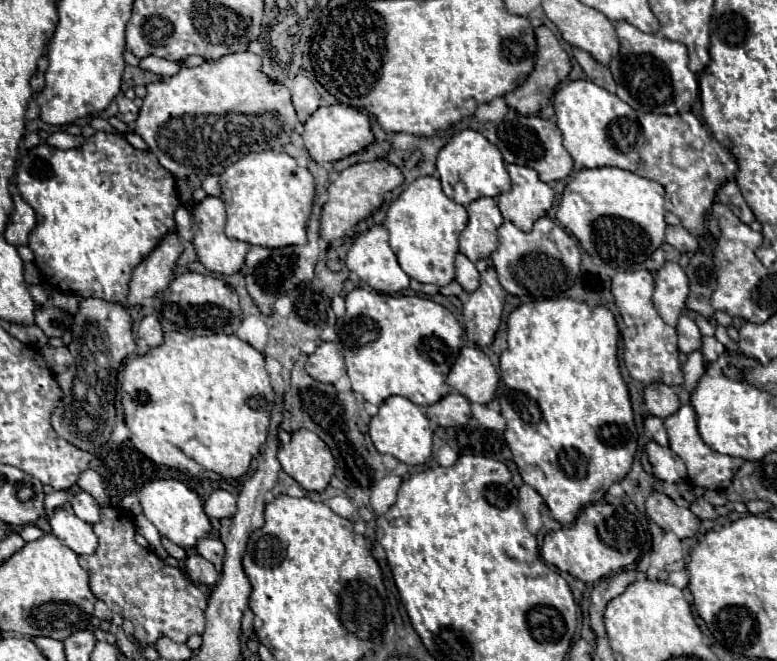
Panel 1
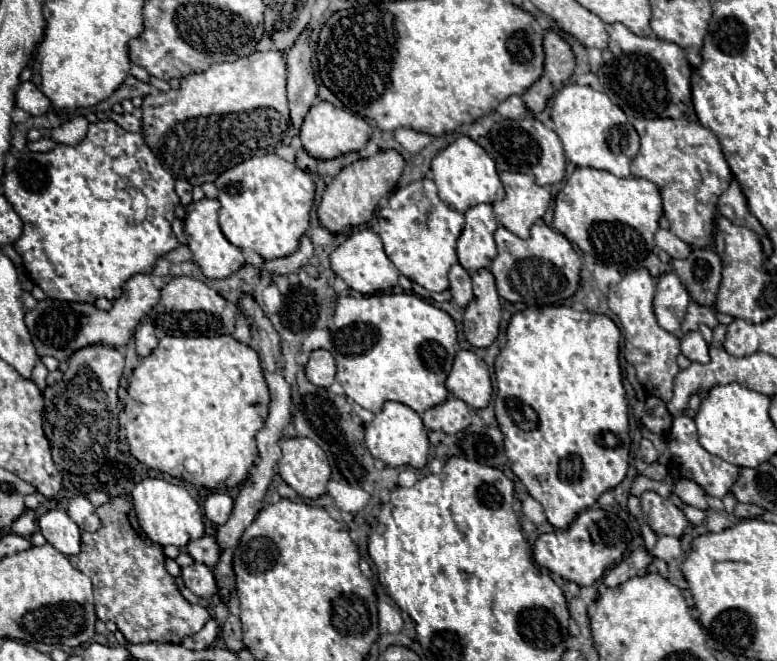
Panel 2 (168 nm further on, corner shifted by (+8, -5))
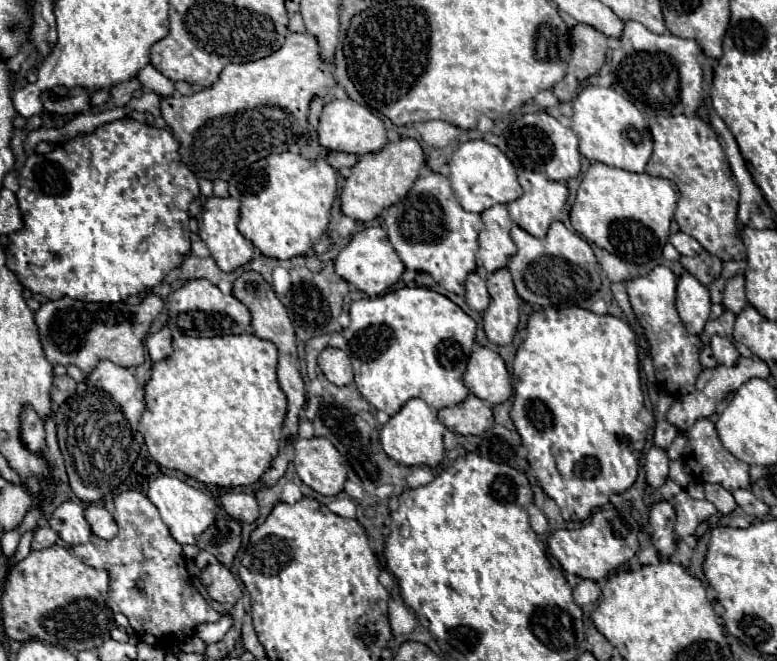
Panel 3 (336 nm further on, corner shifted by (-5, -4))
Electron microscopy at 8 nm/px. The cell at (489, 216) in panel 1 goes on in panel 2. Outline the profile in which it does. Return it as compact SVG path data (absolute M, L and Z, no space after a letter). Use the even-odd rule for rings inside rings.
M478 204L464 212L466 226L458 238L458 262L466 270L488 268L496 256L494 230L498 228L492 206Z

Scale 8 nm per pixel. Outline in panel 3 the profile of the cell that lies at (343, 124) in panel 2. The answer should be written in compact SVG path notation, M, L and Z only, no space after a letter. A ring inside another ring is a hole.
M333 99L323 107L319 123L319 143L331 151L345 151L355 155L377 153L387 143L383 121L373 115L367 107L359 105L353 99Z

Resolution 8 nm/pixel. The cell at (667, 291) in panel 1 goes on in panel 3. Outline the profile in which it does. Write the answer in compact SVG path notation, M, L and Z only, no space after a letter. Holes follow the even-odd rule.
M685 273L677 283L677 311L691 335L699 335L711 315L709 289Z

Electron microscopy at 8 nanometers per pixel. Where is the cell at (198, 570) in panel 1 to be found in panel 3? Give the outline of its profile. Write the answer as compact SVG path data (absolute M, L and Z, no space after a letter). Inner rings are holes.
M215 563L215 565L205 567L201 571L201 583L205 585L207 593L219 603L233 607L241 599L241 587L225 565Z

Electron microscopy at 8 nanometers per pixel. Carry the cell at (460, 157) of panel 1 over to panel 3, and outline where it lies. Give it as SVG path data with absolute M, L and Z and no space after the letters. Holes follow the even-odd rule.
M475 139L459 145L459 149L451 157L449 167L451 167L449 181L453 185L453 191L459 203L463 205L463 209L467 211L481 213L497 203L511 203L523 195L523 189L517 181L517 173L511 161L507 161L507 157L499 151L499 147L489 145L483 139Z

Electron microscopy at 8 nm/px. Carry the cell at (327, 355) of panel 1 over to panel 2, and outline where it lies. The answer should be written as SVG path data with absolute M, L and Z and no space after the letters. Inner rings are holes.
M314 350L306 364L306 378L314 386L328 388L336 378L336 362L328 350Z

